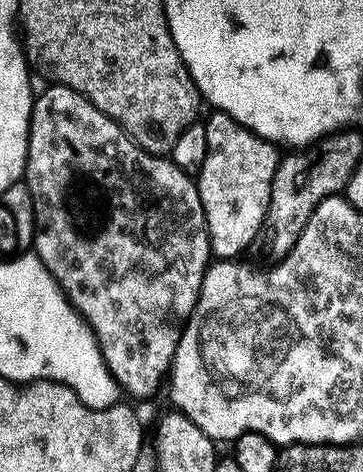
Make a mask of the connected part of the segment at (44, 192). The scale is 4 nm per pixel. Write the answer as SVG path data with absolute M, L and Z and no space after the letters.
M59 84L49 85L49 90L44 90L35 95L32 103L32 118L28 122L28 165L26 167L26 185L28 191L32 194L32 207L34 208L34 216L36 217L36 232L34 235L34 253L40 262L50 272L50 276L60 285L61 290L64 291L64 295L68 298L68 301L72 303L77 311L81 314L81 317L88 323L88 327L92 329L92 333L96 336L96 343L100 346L100 351L104 357L104 362L108 365L108 371L114 375L116 381L120 383L121 387L125 391L128 390L136 398L148 398L156 389L161 389L162 381L165 379L172 359L176 357L176 351L181 345L180 342L180 325L183 324L187 318L193 317L196 309L196 299L200 297L200 284L203 278L204 271L210 264L210 247L208 245L208 225L206 224L206 216L204 215L204 209L202 208L202 200L200 199L199 185L194 181L193 175L189 171L181 170L180 167L173 164L171 157L157 156L148 153L140 146L136 145L123 130L120 129L120 125L116 122L111 122L104 113L98 108L94 108L94 104L89 98L85 98L83 94L74 92L69 86L61 86Z

